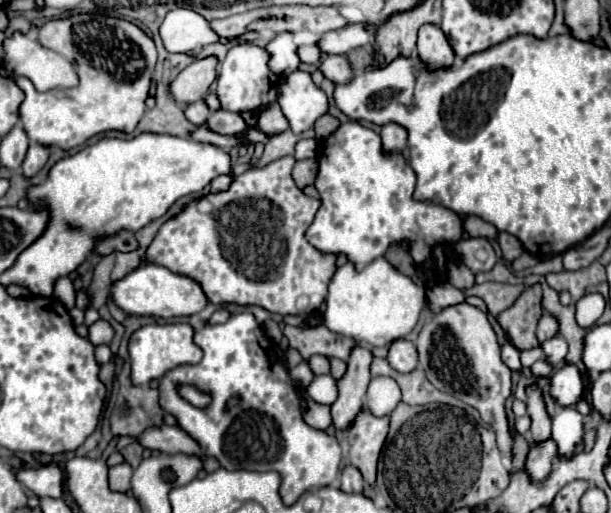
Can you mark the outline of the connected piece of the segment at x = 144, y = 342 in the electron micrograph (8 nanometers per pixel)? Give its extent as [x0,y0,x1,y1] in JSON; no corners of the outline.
[129,324,201,386]

